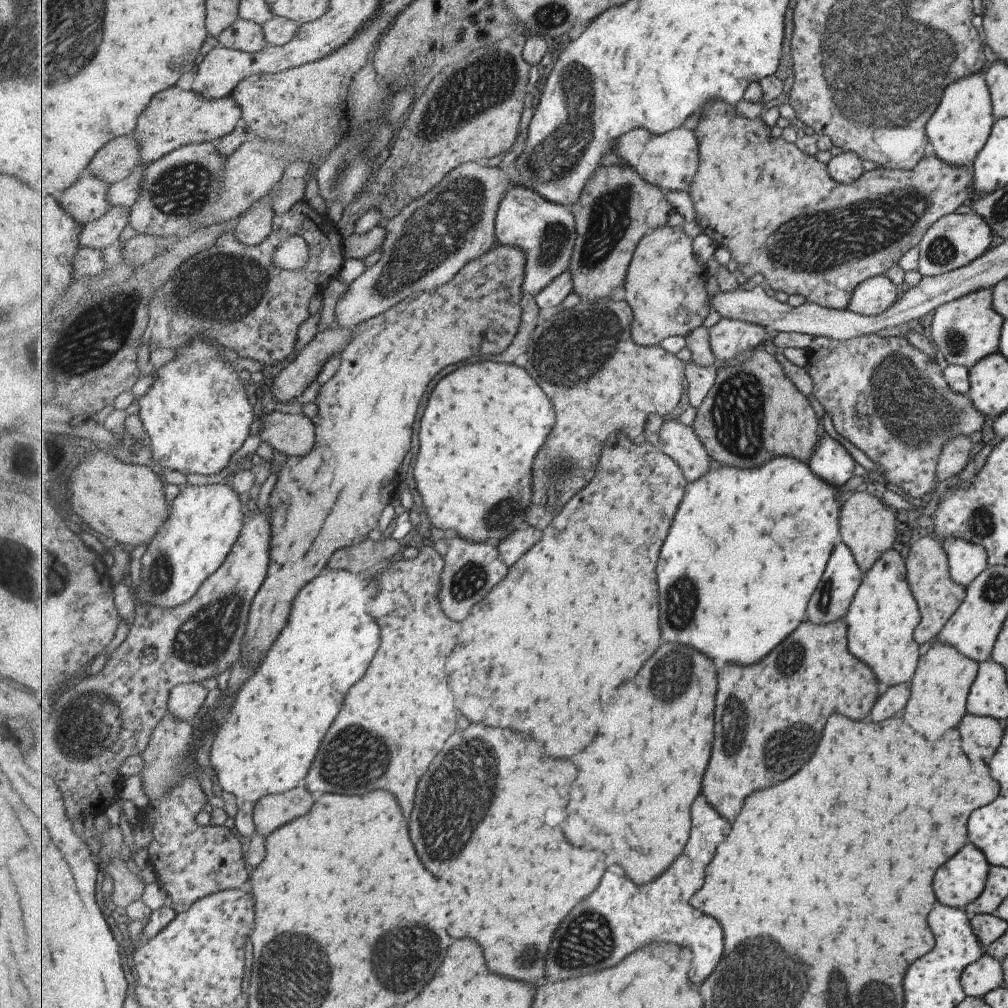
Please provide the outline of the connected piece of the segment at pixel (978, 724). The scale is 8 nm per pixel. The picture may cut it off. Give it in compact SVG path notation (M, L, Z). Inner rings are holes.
M965 714L959 724L959 740L967 760L987 762L999 746L1003 727L1002 722L991 716L977 718L977 716Z

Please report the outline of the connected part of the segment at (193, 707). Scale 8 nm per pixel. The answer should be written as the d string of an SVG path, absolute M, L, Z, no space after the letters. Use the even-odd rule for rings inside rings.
M191 682L191 684L179 684L170 694L169 714L173 714L179 720L192 722L199 714L207 700L209 690L203 684Z

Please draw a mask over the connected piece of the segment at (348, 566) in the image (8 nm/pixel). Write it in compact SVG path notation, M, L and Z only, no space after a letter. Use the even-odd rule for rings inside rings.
M367 539L361 542L359 546L350 546L343 548L343 552L337 551L335 558L329 564L330 570L347 570L353 574L360 574L363 570L367 570L381 560L387 560L391 556L395 556L397 552L401 552L404 546L401 546L399 540L375 540Z

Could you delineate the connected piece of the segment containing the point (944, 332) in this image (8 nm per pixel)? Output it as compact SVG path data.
M993 287L981 288L941 304L934 310L929 326L934 350L939 351L948 365L961 365L970 369L981 358L998 351L1002 318L991 306Z

